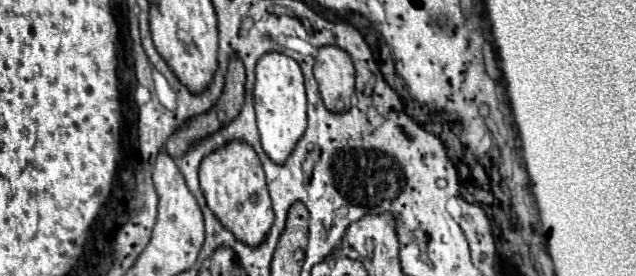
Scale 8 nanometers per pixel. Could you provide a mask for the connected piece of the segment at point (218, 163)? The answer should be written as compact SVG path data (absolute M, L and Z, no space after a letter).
M231 140L217 152L205 156L199 168L199 178L207 206L221 220L221 224L227 226L239 240L251 246L259 244L273 224L273 210L265 172L261 168L261 160L257 160L257 152L253 152L253 146Z

